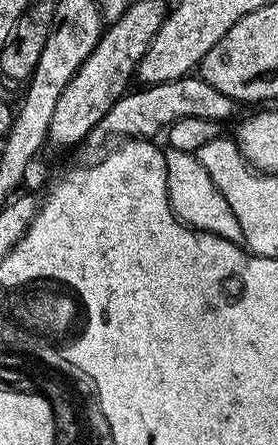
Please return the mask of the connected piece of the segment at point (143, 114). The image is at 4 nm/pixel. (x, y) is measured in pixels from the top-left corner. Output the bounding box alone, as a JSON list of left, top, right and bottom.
[85,77,236,147]

